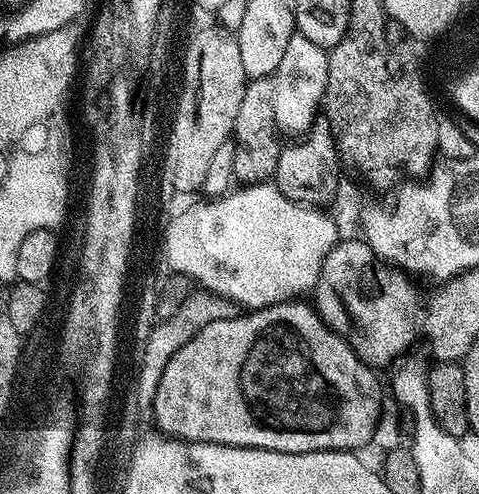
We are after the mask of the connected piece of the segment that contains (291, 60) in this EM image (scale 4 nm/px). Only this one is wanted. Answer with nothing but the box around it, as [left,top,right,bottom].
[270,33,329,137]

